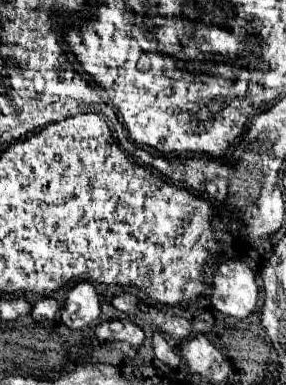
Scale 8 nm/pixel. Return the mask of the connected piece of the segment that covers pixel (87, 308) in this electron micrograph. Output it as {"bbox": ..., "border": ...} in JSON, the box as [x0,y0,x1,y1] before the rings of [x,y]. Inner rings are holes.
{"bbox":[61,282,101,330],"border":[[[79,282],[73,286],[61,308],[61,322],[71,330],[81,330],[101,316],[101,304],[95,288],[89,282]]]}

